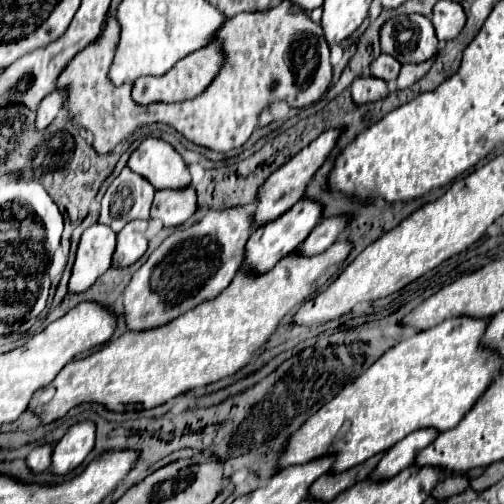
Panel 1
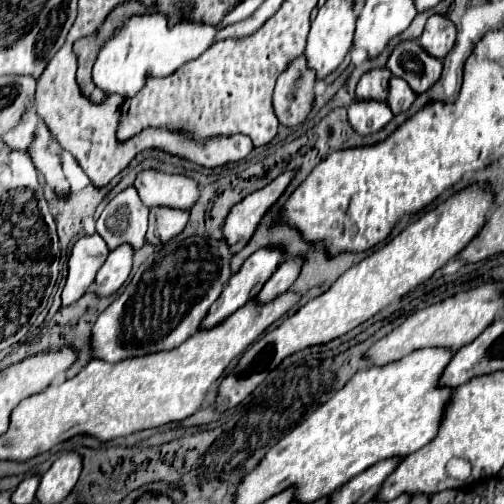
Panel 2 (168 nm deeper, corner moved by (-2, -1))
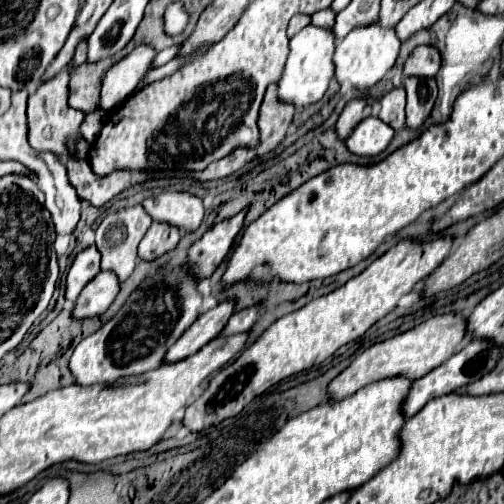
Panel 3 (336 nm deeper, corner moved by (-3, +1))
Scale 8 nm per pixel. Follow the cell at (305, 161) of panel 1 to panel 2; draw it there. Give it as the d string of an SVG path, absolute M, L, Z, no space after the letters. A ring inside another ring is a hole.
M297 169L281 173L269 185L265 185L263 189L247 195L243 201L239 201L231 209L231 213L229 213L229 217L223 225L223 237L227 239L227 243L231 247L231 253L241 251L249 243L249 239L257 231L261 219L265 217L265 213L285 193L285 189L289 187L289 183L293 181L295 175L297 175Z

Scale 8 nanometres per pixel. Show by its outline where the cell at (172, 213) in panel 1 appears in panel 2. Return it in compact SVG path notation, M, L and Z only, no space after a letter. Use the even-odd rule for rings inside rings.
M151 207L147 241L153 245L157 245L157 239L161 243L167 243L185 229L187 221L189 221L189 211L173 207Z

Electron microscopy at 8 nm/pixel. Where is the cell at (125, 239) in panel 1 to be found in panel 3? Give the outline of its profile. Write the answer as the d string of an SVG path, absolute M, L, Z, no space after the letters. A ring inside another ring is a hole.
M100 271L80 293L74 309L72 309L72 317L74 319L90 319L96 315L102 315L110 303L114 301L114 297L118 295L120 285L116 285L116 279L112 277L112 273L104 273Z

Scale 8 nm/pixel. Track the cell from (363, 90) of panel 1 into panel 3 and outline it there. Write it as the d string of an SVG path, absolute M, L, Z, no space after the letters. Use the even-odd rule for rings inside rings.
M368 117L356 125L352 137L346 141L346 147L350 153L360 157L376 157L390 145L392 135L392 127L382 123L378 117Z

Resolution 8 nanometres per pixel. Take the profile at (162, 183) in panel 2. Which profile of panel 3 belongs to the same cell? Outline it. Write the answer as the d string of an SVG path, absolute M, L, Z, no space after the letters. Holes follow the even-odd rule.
M166 191L154 199L146 199L142 205L154 221L174 225L180 233L196 231L204 219L202 201L190 193Z

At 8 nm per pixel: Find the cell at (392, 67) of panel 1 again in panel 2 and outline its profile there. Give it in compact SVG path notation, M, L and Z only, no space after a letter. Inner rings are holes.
M387 67L367 71L357 85L357 99L387 99L391 71Z

